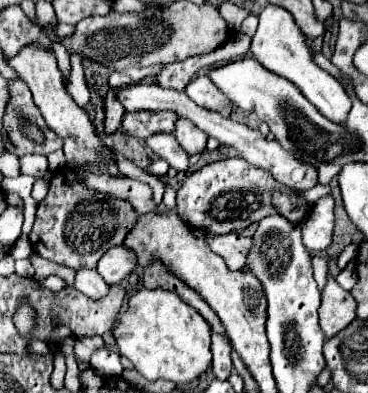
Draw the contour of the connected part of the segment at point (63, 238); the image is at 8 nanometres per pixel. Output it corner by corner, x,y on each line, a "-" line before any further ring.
61,167
51,179
47,197
39,203
29,241
33,249
49,261
67,265
75,271
95,269
105,251
123,243
133,227
133,219
135,211
127,201
89,191
75,181
75,173
69,167

